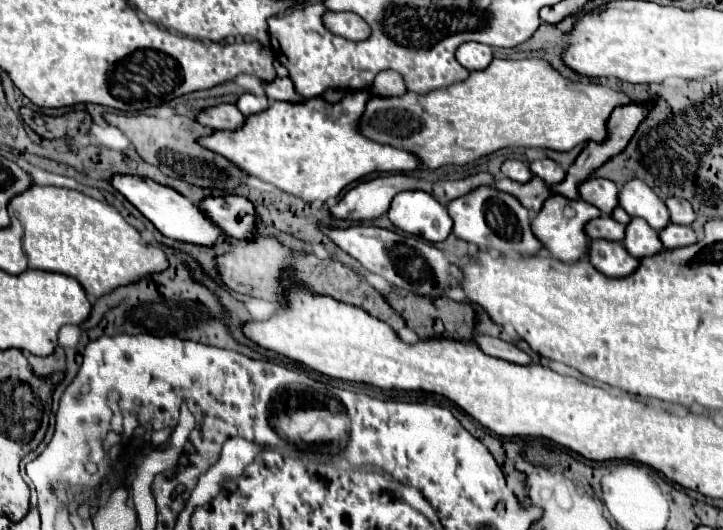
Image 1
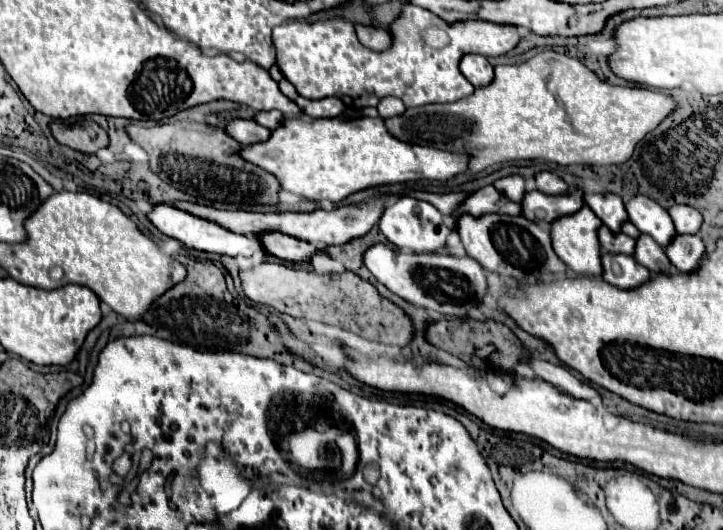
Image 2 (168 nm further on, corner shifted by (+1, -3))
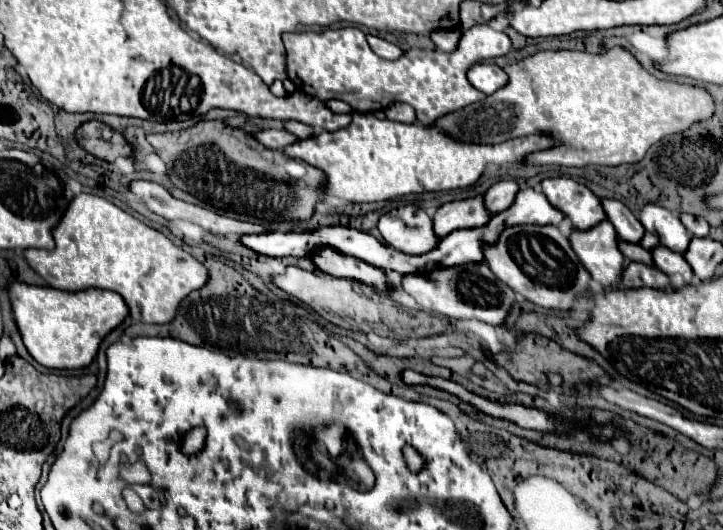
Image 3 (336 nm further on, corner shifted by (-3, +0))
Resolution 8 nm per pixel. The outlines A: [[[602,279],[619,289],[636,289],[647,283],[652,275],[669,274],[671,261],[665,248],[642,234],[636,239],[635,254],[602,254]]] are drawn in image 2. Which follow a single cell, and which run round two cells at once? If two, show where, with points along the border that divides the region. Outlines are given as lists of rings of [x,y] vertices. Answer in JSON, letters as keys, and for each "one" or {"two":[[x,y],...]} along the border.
{"A":{"two":[[632,256],[642,264],[652,274]]}}

